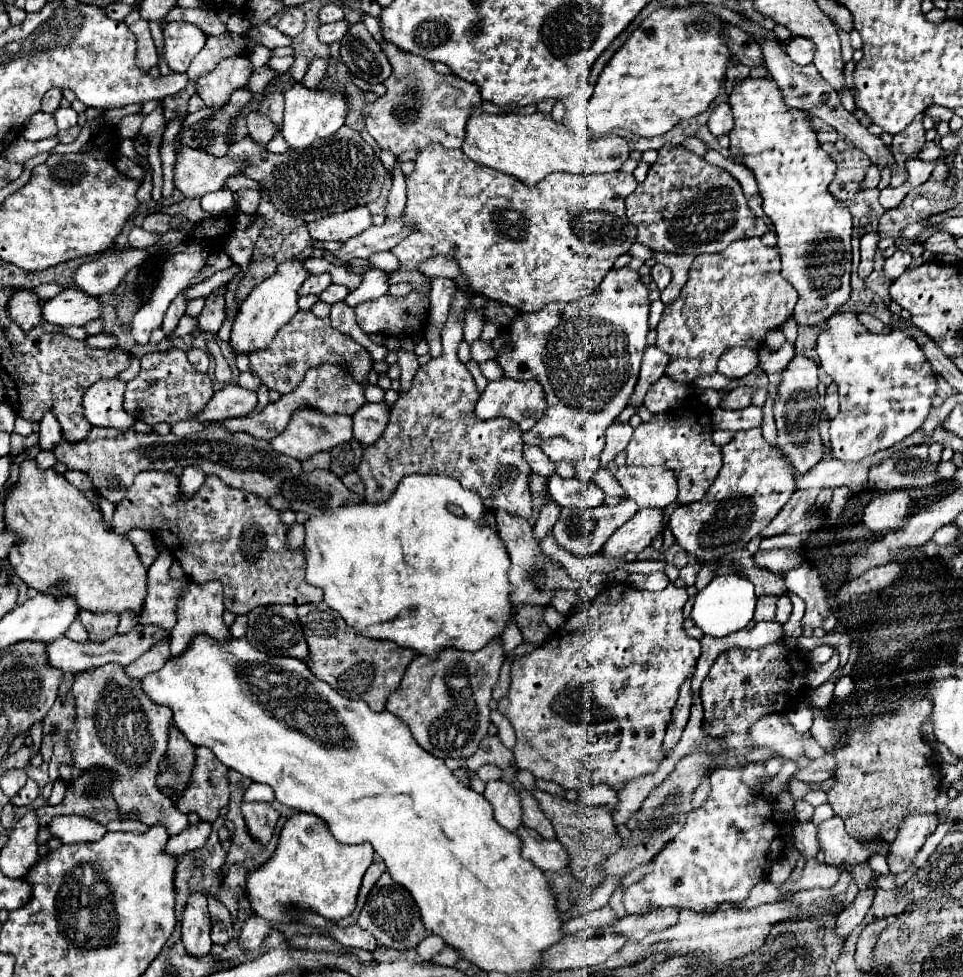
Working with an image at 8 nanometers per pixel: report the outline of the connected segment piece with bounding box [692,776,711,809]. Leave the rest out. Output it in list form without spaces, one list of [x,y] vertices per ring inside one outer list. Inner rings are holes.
[[[707,776],[703,777],[700,785],[697,787],[693,794],[692,805],[694,809],[697,809],[703,805],[705,799],[707,799],[710,793],[710,790],[711,785],[709,782],[709,778]]]

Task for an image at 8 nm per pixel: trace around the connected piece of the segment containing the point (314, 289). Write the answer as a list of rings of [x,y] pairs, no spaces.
[[[323,273],[323,275],[311,275],[309,279],[305,279],[305,283],[301,285],[301,289],[297,291],[299,295],[319,295],[321,291],[325,291],[331,285],[331,275]]]

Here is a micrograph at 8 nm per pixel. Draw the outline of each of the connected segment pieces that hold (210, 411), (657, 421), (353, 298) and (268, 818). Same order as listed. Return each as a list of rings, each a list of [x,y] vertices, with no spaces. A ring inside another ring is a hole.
[[[225,385],[219,389],[209,407],[205,407],[203,415],[197,417],[199,421],[221,421],[227,417],[243,417],[249,415],[257,405],[257,393],[241,389],[237,385]]]
[[[681,403],[671,411],[655,413],[649,423],[641,423],[627,449],[627,465],[663,465],[669,467],[679,483],[679,501],[693,503],[701,501],[713,479],[721,469],[721,447],[713,443],[715,425],[711,423],[711,411],[701,411],[693,403]],[[707,413],[707,415],[701,415]]]
[[[371,269],[367,273],[363,273],[363,281],[361,285],[357,287],[357,291],[351,291],[345,299],[345,303],[349,307],[357,307],[359,303],[365,303],[365,301],[373,301],[381,295],[385,295],[389,289],[389,283],[387,283],[387,273],[379,271],[379,269]]]
[[[259,801],[243,803],[241,811],[245,815],[245,823],[247,823],[253,839],[259,841],[261,845],[267,845],[273,835],[279,813],[271,807],[271,803],[259,803]]]

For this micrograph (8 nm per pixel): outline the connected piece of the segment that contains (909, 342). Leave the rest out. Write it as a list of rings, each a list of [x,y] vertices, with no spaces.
[[[835,313],[825,321],[825,327],[819,331],[817,355],[821,367],[833,377],[839,387],[841,409],[839,415],[829,423],[835,459],[861,461],[867,455],[893,447],[925,423],[931,411],[931,397],[937,393],[937,375],[931,369],[919,343],[911,335],[903,331],[875,335],[865,331],[855,313]]]

